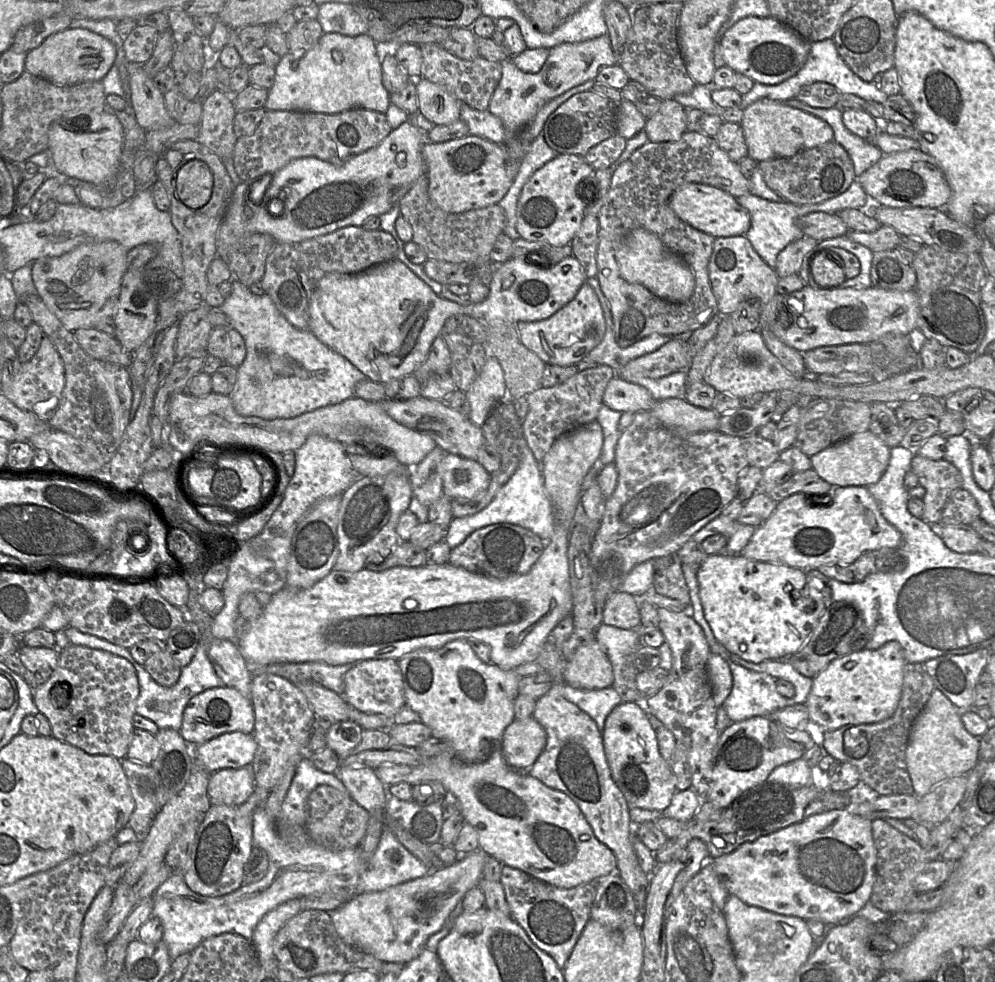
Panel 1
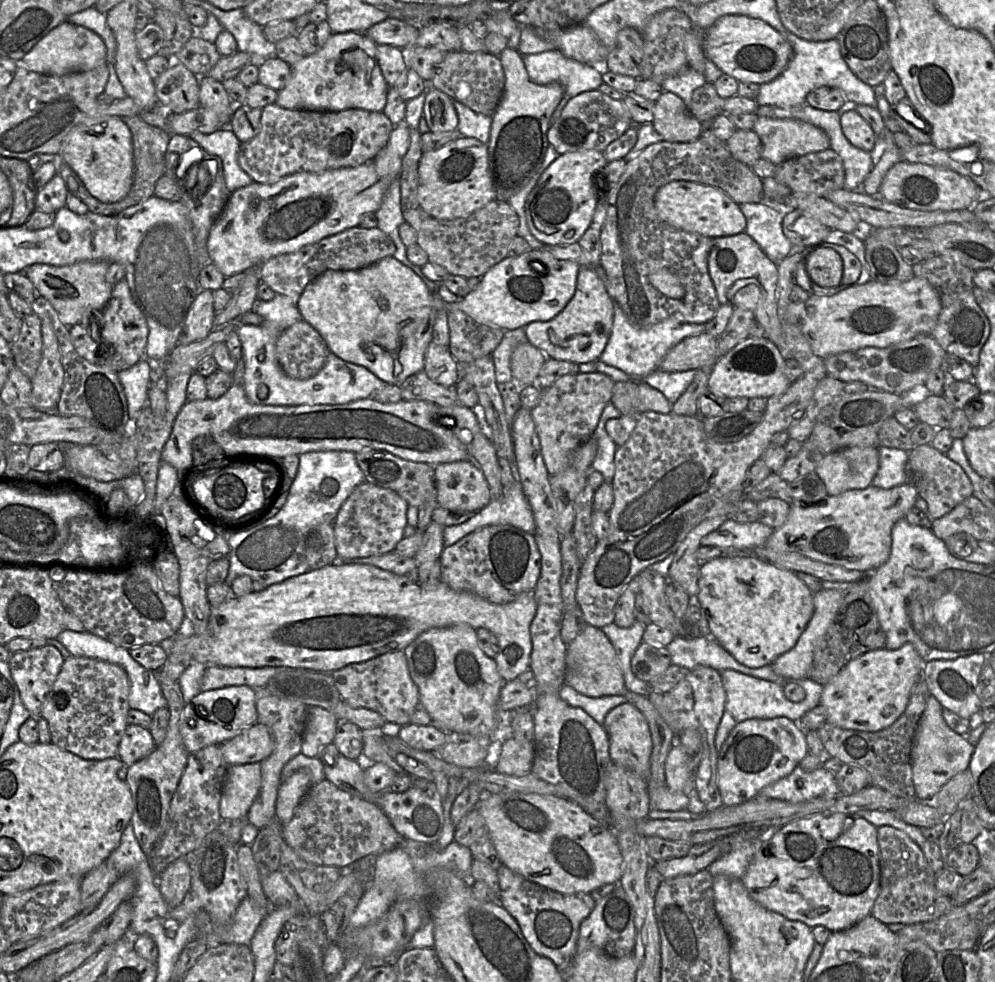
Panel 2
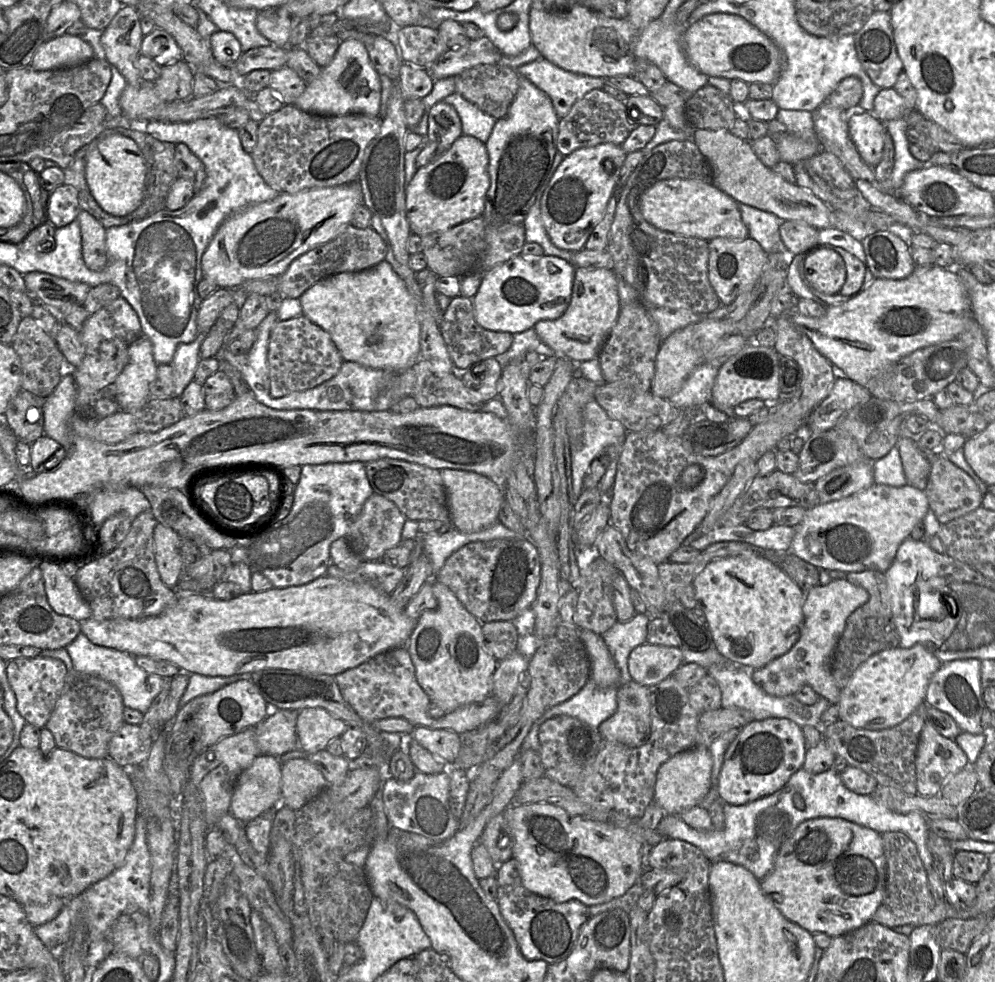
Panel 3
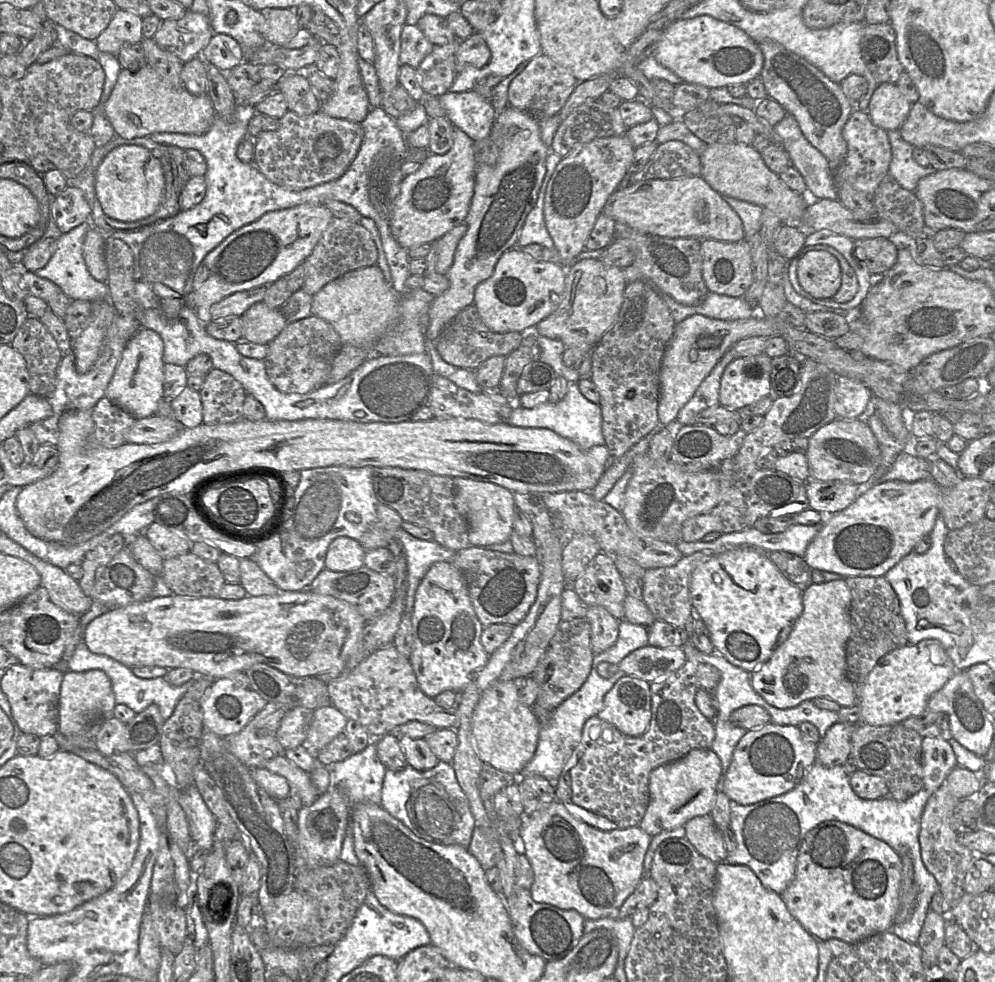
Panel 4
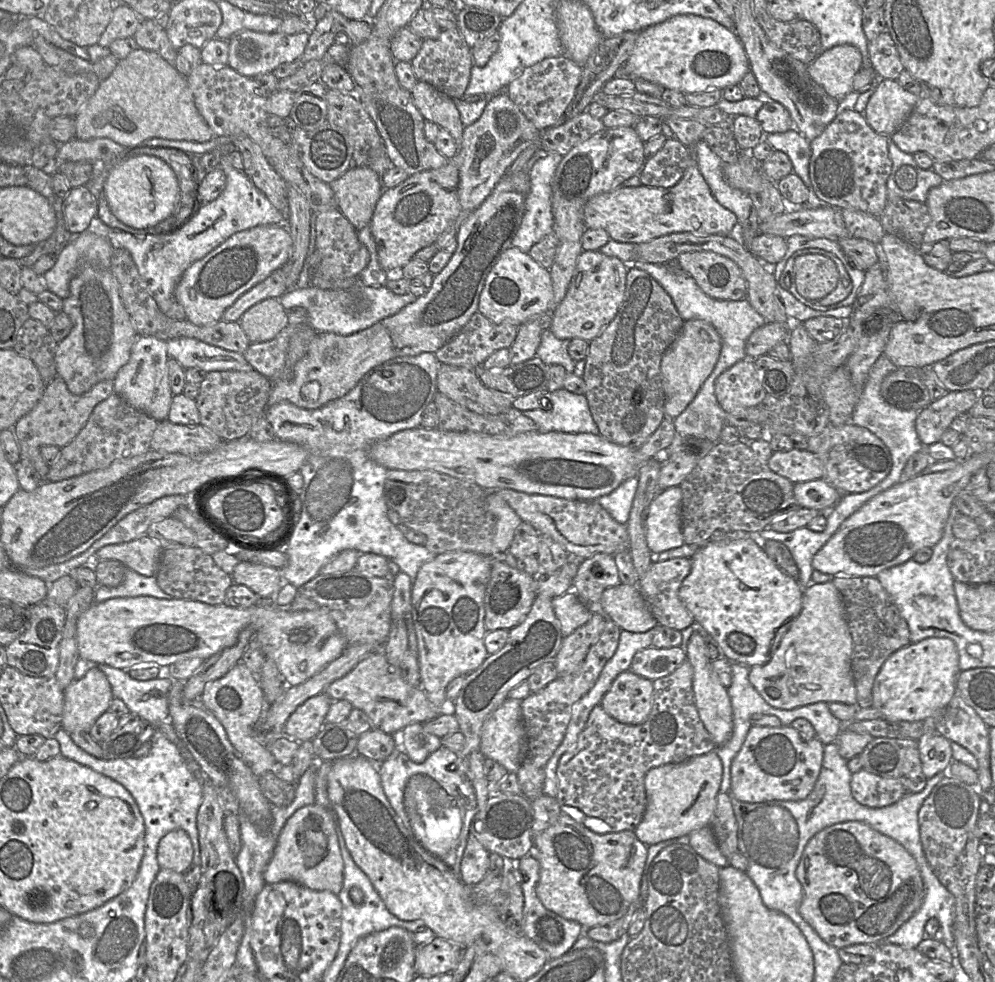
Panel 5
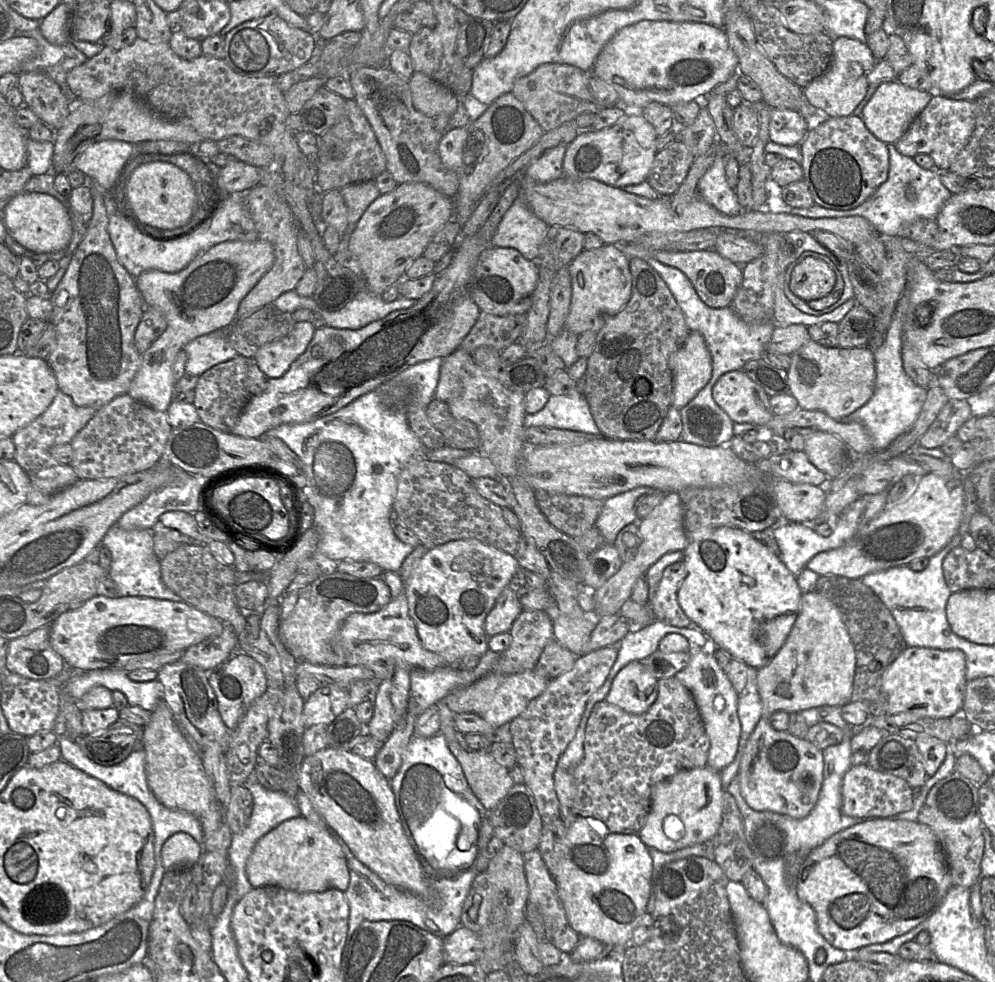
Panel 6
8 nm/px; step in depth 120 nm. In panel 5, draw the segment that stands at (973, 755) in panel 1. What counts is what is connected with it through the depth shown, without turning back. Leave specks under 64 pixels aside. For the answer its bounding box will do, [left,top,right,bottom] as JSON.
[919,734,952,779]

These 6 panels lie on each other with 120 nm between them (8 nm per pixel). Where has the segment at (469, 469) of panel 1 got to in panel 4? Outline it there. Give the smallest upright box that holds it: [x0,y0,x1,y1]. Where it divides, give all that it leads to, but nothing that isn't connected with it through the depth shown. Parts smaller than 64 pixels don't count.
[453,477,516,548]

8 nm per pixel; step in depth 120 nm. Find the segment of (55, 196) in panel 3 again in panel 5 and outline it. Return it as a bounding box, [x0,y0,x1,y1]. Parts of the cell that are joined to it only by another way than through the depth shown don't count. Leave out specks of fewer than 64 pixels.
[63,186,98,235]

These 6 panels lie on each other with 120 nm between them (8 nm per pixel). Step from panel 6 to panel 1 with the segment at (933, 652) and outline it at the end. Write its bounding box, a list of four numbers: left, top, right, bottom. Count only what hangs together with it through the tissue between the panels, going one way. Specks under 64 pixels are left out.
[804,641,904,731]

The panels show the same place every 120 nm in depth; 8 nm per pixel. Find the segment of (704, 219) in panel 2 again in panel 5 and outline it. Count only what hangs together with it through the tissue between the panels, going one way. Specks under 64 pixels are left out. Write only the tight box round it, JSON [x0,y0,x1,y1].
[584,151,739,244]

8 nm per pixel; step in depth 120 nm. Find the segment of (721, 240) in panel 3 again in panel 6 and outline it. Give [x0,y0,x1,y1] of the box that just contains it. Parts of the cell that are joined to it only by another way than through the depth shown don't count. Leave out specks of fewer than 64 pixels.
[653,250,743,308]

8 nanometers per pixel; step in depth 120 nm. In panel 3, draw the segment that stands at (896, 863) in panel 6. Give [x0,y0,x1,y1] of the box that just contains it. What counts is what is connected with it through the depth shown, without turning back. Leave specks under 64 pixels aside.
[762,818,886,936]

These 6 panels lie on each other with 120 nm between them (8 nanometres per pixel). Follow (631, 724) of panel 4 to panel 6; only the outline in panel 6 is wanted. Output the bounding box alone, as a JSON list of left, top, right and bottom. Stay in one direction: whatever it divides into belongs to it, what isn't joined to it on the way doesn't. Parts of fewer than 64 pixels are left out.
[605,661,658,715]

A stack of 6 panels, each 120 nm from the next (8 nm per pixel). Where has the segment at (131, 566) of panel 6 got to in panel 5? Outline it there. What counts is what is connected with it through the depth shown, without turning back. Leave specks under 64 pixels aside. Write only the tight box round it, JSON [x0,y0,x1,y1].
[94,569,173,603]

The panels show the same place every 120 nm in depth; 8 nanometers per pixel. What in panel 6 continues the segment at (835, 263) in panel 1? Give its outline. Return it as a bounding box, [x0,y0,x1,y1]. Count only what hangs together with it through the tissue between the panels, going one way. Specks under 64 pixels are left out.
[791,257,835,303]

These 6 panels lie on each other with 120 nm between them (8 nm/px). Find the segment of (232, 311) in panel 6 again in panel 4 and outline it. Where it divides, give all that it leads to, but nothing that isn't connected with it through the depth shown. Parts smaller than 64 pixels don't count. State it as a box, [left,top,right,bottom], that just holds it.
[106,204,334,418]

